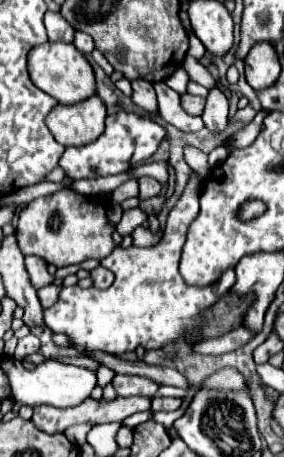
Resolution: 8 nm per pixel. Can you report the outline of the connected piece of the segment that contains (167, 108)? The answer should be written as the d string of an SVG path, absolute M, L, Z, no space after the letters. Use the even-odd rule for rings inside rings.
M163 81L161 83L155 83L153 85L155 89L155 95L157 95L157 105L159 105L159 115L175 125L177 129L181 131L199 131L203 127L201 119L199 117L191 117L187 115L183 109L181 109L181 97L179 93L175 93L171 87L167 87Z

